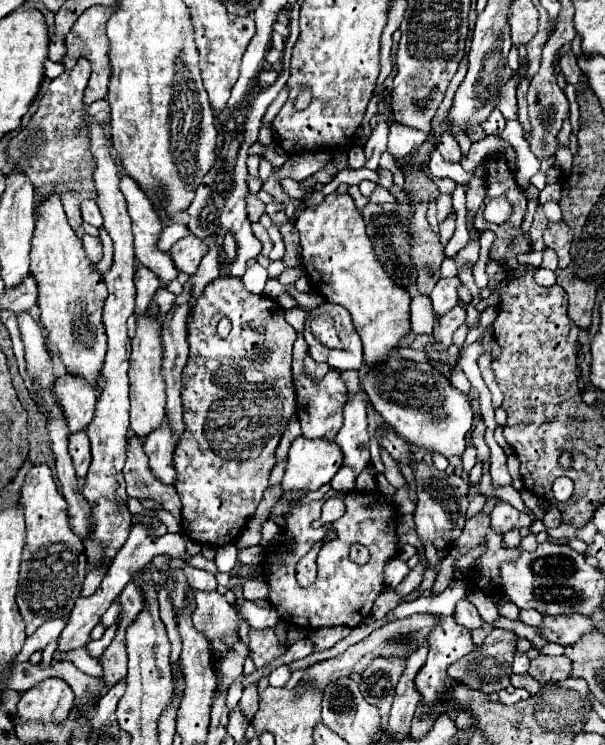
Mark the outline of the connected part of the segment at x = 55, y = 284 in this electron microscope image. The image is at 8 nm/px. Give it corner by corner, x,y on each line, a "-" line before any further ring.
51,195
35,207
37,225
31,241
31,275
39,285
41,325
47,331
47,345
57,355
69,373
75,373
87,383
97,383
103,371
107,335
103,327
103,303
107,287
103,277
91,269
91,261
81,245
81,239
69,227
59,195

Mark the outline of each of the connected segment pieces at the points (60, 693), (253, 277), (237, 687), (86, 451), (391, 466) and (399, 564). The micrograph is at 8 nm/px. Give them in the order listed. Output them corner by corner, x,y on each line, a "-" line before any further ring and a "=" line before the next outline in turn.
45,679
21,695
17,705
21,721
39,721
43,725
67,721
73,709
73,691
63,679
=
255,263
255,265
247,267
247,271
245,271
245,275
241,279
243,279
245,287
251,293
263,293
263,287
265,287
265,283
267,283
269,277
267,277
267,271
259,263
=
241,675
241,677
239,677
239,679
229,687
229,691
227,691
227,707
229,707
231,711
237,707
239,699
241,699
241,693
243,693
241,681
243,681
243,677
245,677
245,675
=
85,431
71,433
69,437
69,453
73,457
73,465
77,471
77,477
85,477
89,463
91,463
91,447
89,447
89,437
=
385,451
385,457
381,457
381,459
383,459
383,465
385,465
385,477
387,477
387,481
389,481
395,489
403,487
403,485
405,485
405,477
401,475
399,467
395,465
395,461
387,455
387,451
=
399,557
391,559
391,561
387,563
387,567
385,567
385,585
387,585
387,589
389,589
389,591
395,589
395,587
403,581
403,577
405,577
407,573
409,573
409,567
407,567
405,561
401,561

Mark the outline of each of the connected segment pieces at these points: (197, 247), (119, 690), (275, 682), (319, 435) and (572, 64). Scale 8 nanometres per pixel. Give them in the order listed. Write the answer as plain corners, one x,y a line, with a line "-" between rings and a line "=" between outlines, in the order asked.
187,235
179,239
169,251
175,267
187,275
193,275
197,271
199,261
203,259
205,253
207,253
207,245
195,235
=
126,678
113,686
98,702
97,715
91,719
93,729
99,729
115,720
115,712
120,698
126,691
=
281,665
281,667
275,669
273,675
269,675
269,685
273,685
273,687
285,687
289,679
291,679
289,665
=
293,307
293,309
285,311
287,323
293,325
295,331
297,331
297,341
293,345
293,389
295,389
295,395
297,395
297,415
299,415
299,423
301,423
305,439
333,441
341,423
343,423
343,405
347,399
347,389
345,389
345,383
339,379
337,371
329,371
325,375
325,379
321,381
321,385
315,385
305,375
305,371
303,371
303,357
305,357
305,351
307,351
307,343
303,339
305,317
307,317
307,311
303,311
301,307
=
567,51
567,53
561,57
559,69
561,69
561,73
565,75
567,83
573,83
573,85
577,85
577,83
579,83
581,69
579,69
579,65
577,65
577,57
575,57
571,51

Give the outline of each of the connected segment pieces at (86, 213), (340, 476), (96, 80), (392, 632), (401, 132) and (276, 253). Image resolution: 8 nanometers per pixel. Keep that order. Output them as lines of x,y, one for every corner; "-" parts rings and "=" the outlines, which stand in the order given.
83,201
81,203
81,215
83,215
83,221
87,221
93,227
103,225
103,217
101,217
101,211
99,211
95,201
=
341,467
341,471
331,479
331,487
341,491
341,493
351,493
353,485
355,485
355,473
349,471
347,467
=
91,7
87,11
83,11
83,15
79,15
77,23
71,27
71,31
67,33
65,45
67,45
67,55
63,65
67,69
71,69
79,57
87,57
91,63
91,77
89,77
89,85
85,89
85,103
93,103
97,99
103,99
107,95
107,85
109,85
109,75
111,75
111,67
109,67
109,59
107,59
107,35
105,35
105,23
111,17
111,13
115,11
115,7
=
411,615
407,619
401,619
401,621
391,621
379,629
375,629
369,637
365,637
363,641
351,645
345,653
341,653
339,657
333,657
333,659
327,659
327,661
321,661
321,663
315,663
313,667
307,669
305,677
313,681
315,687
319,689
325,689
325,685
329,681
335,681
343,675
351,675
351,673
363,673
363,669
369,667
369,663
377,657
399,657
399,659
407,659
407,655
411,655
411,651
415,651
415,647
421,647
431,631
435,629
435,625
441,623
441,617
439,615
=
393,123
391,131
389,131
387,151
395,159
405,159
407,155
411,155
415,151
415,147
419,147
425,141
425,137
427,137
427,133
423,133
423,131
415,131
415,129
403,127
399,123
=
269,227
269,235
271,235
271,241
273,241
273,249
269,254
269,258
272,261
282,260
285,255
285,243
283,243
283,235
275,231
277,227

